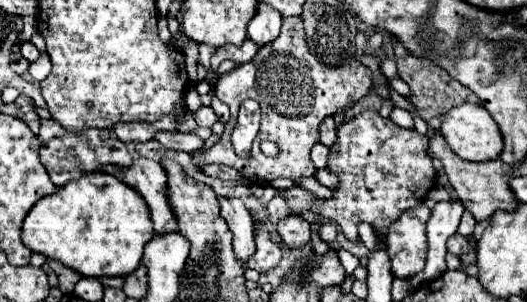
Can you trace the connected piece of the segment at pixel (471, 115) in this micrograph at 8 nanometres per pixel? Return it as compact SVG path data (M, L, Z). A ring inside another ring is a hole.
M463 103L459 107L453 107L451 111L447 111L443 115L439 133L445 137L447 145L465 161L493 161L499 157L499 153L503 151L503 137L497 131L499 127L495 125L495 121L491 119L491 115L487 113L485 107L481 105L473 105L473 103Z

